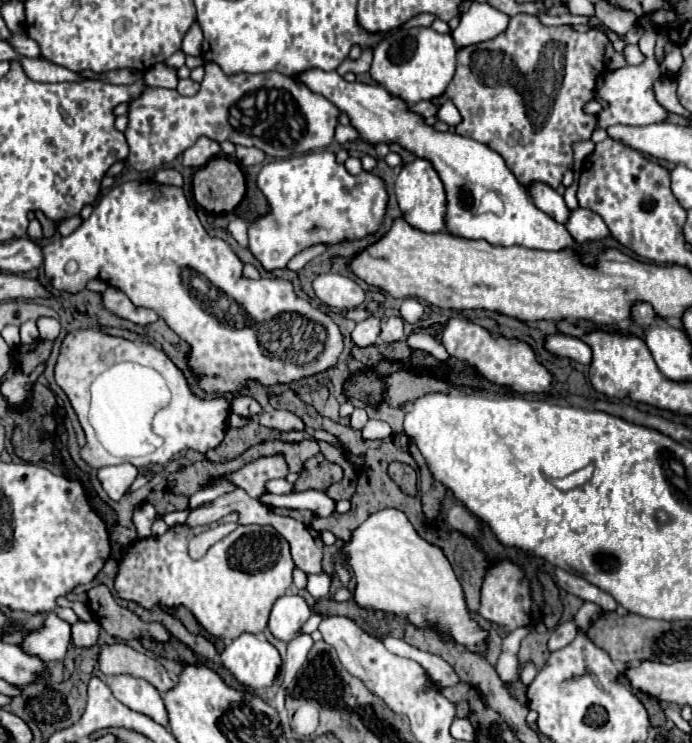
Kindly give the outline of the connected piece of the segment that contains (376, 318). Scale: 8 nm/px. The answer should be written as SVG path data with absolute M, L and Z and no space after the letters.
M372 310L372 314L368 318L364 318L362 322L356 322L356 328L352 330L352 340L360 348L376 344L378 336L380 336L380 326L382 326L380 310Z

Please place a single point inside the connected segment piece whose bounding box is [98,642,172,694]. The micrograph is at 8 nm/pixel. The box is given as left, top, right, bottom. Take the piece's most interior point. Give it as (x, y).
(116, 658)

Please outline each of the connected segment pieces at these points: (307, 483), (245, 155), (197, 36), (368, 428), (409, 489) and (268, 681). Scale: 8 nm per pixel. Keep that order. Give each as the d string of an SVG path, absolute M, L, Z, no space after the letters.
M316 454L312 456L312 460L308 460L308 464L304 464L304 472L300 472L300 478L296 482L296 492L326 490L330 484L338 482L340 478L342 478L342 468L322 458L322 454Z
M236 146L236 158L240 162L240 166L252 166L252 164L260 164L264 162L266 154L260 152L258 148L248 148L248 146Z
M194 24L188 34L182 40L182 48L180 48L186 56L200 56L202 54L202 32L200 26Z
M368 420L368 424L362 428L362 436L366 440L378 440L378 438L388 438L392 434L392 428L382 422L382 420Z
M394 462L394 464L390 466L388 474L392 476L392 480L400 486L400 490L402 490L404 494L414 496L414 494L418 492L418 488L416 488L416 470L414 470L414 468L410 468L410 466L406 466L406 464L400 464L400 462Z
M242 634L232 640L222 650L220 660L242 686L254 690L272 686L280 668L278 650L256 634Z

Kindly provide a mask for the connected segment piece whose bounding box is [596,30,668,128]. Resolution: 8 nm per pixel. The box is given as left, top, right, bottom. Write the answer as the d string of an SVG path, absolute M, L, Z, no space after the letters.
M644 30L640 36L640 50L646 54L646 62L640 66L624 66L618 70L604 70L598 80L596 80L596 94L598 98L606 104L604 110L598 114L598 124L602 128L608 128L612 124L630 124L630 126L644 126L644 124L654 124L666 120L668 112L656 102L654 92L652 92L652 82L656 76L660 76L660 66L654 60L654 42L656 42L656 32L654 30Z

